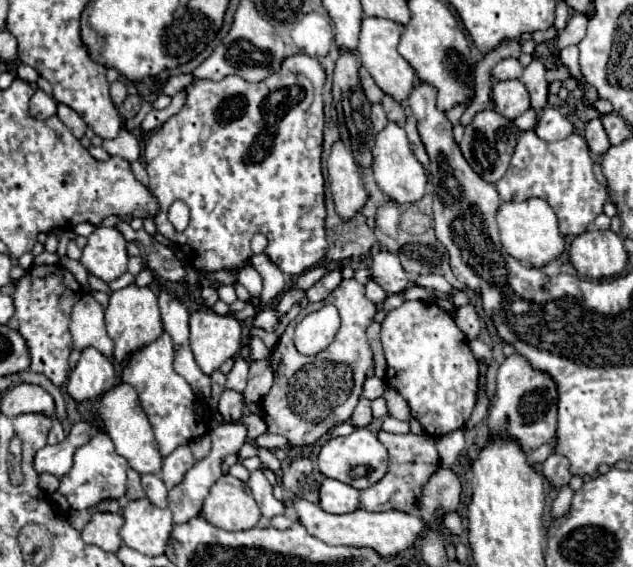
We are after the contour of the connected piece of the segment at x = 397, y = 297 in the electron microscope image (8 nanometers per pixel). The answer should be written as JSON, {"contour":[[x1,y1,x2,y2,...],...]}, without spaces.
{"contour":[[391,294,391,296,387,296,385,302,383,302,383,308,377,312,375,320,377,320,377,322,383,322,383,318,385,318,391,310,399,308,401,304,403,304,403,294]]}

